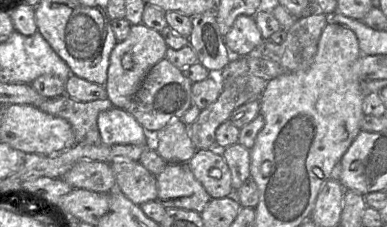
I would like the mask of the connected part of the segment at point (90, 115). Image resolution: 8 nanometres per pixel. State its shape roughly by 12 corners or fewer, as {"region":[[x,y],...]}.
{"region":[[67,95],[38,108],[65,119],[75,144],[101,145],[98,115],[108,99],[78,102]]}

